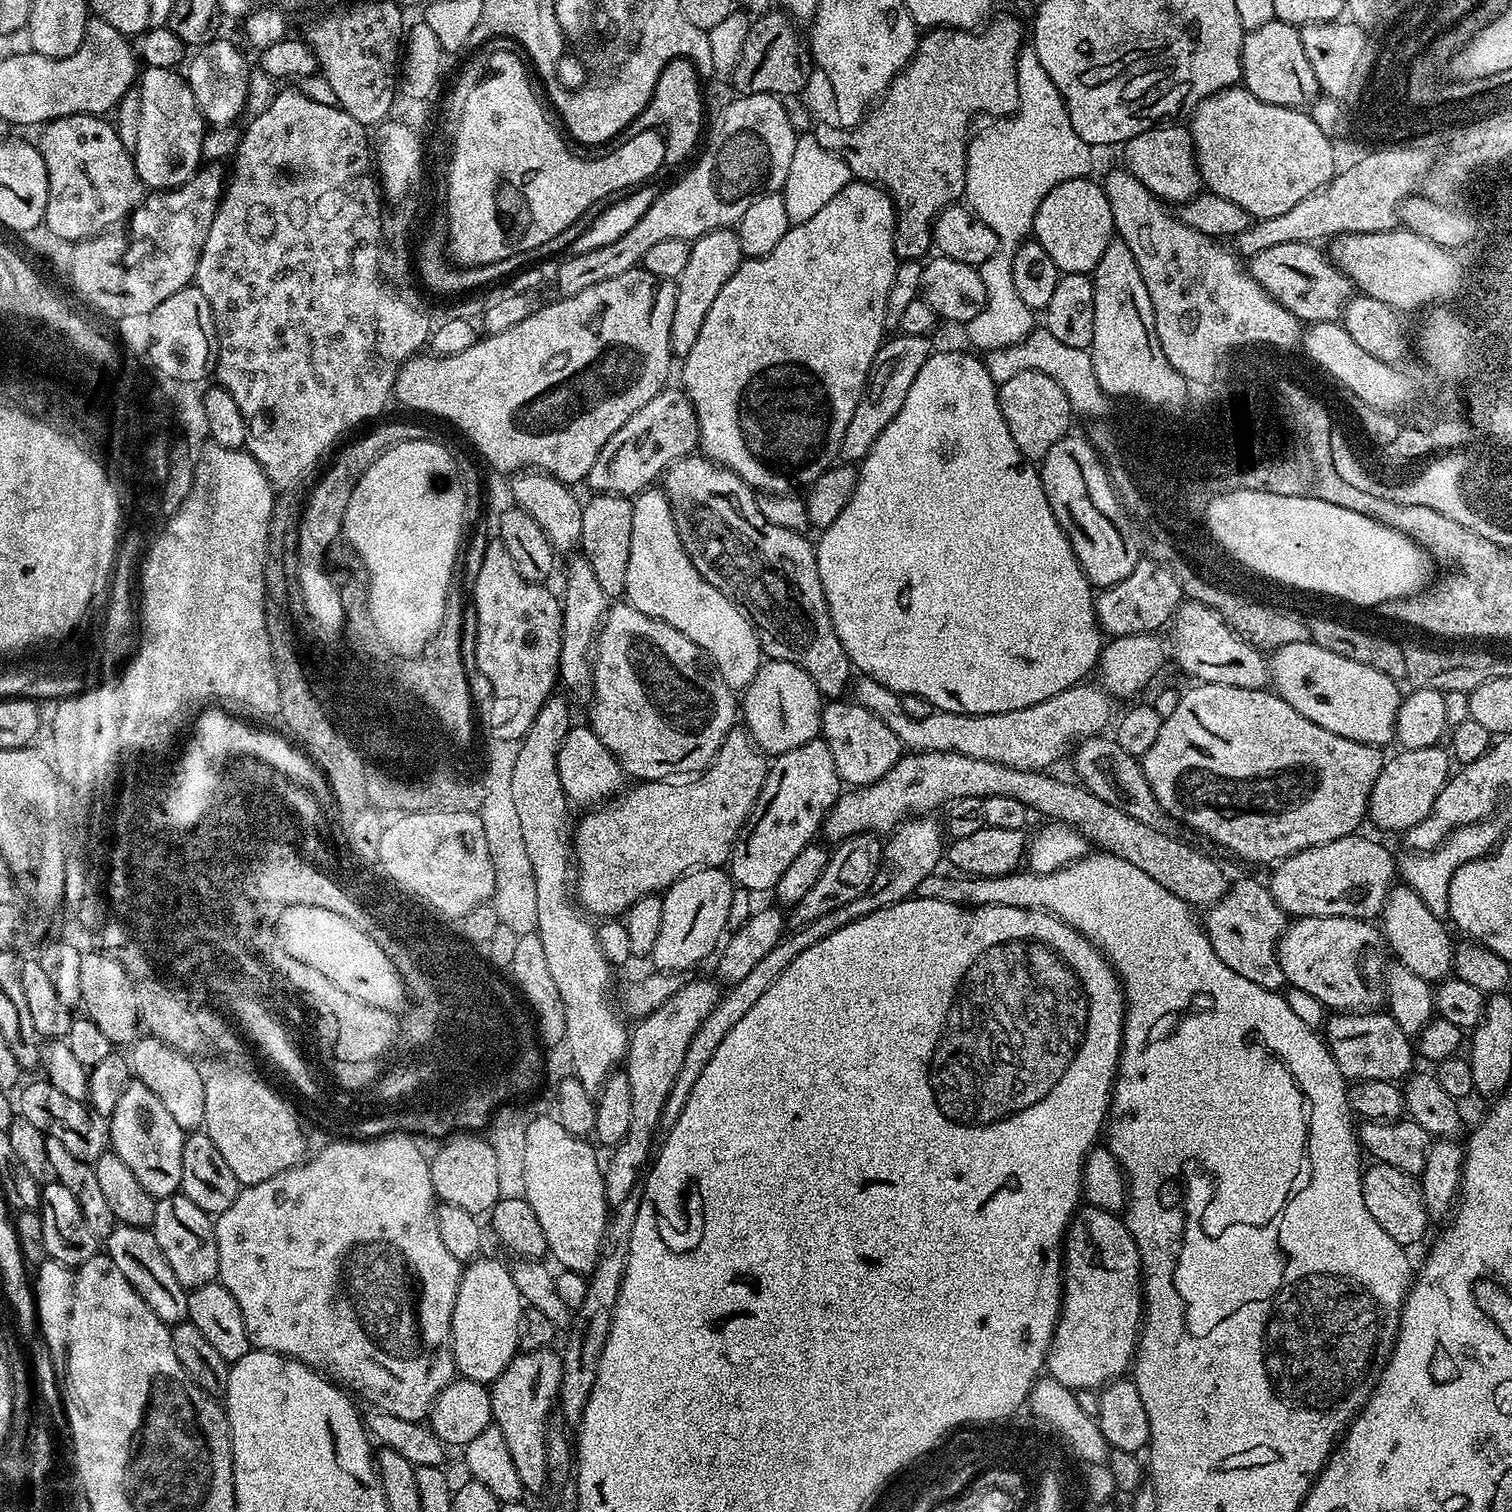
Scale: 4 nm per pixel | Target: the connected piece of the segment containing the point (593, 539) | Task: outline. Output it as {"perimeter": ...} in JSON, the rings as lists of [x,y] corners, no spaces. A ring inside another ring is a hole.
{"perimeter":[[[592,494],[589,500],[583,501],[580,513],[582,514],[582,534],[578,545],[579,551],[588,560],[594,575],[602,590],[610,598],[624,596],[626,590],[626,566],[630,562],[630,530],[632,529],[632,500],[626,496],[615,494]]]}

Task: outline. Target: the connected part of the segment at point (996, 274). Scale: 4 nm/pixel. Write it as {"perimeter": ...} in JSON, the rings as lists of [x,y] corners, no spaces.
{"perimeter":[[[1024,50],[1020,53],[1020,59],[1016,62],[1016,73],[1018,74],[1018,98],[1019,106],[1016,107],[1011,119],[1004,118],[999,121],[996,128],[996,136],[984,136],[981,140],[976,138],[969,139],[968,157],[964,167],[964,196],[966,197],[967,207],[972,209],[974,215],[1000,240],[1000,251],[990,254],[986,262],[978,265],[982,286],[986,286],[986,306],[976,317],[969,320],[966,325],[968,340],[973,344],[973,349],[987,354],[1014,346],[1022,342],[1037,327],[1038,320],[1034,317],[1034,309],[1026,306],[1022,298],[1018,298],[1018,289],[1014,287],[1014,270],[1012,269],[1012,253],[1029,239],[1032,231],[1032,223],[1036,217],[1036,211],[1040,205],[1040,200],[1054,190],[1062,182],[1070,182],[1074,178],[1085,178],[1092,168],[1093,149],[1074,130],[1070,122],[1070,114],[1064,105],[1062,94],[1054,82],[1050,82],[1050,74],[1042,70],[1042,62],[1038,62],[1038,54],[1034,50]]]}

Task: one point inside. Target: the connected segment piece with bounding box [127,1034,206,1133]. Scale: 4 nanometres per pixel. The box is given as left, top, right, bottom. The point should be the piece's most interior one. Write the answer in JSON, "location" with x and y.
{"location":[168,1073]}

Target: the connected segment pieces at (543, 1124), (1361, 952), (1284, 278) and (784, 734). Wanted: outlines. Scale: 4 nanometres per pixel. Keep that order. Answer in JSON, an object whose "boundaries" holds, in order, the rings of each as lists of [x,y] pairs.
{"boundaries":[[[[533,1115],[525,1131],[525,1146],[524,1146],[524,1166],[525,1166],[525,1196],[528,1205],[534,1210],[534,1215],[538,1217],[538,1223],[542,1226],[542,1234],[546,1234],[546,1242],[548,1243],[548,1252],[550,1256],[560,1263],[561,1269],[570,1272],[583,1272],[585,1274],[591,1273],[592,1268],[596,1264],[596,1260],[600,1257],[600,1246],[604,1243],[604,1229],[608,1226],[608,1218],[610,1209],[606,1198],[604,1197],[604,1173],[602,1171],[601,1161],[596,1161],[597,1149],[582,1136],[575,1136],[570,1134],[570,1130],[566,1130],[566,1126],[560,1126],[551,1118],[538,1117]]],[[[1302,916],[1293,919],[1291,923],[1285,927],[1284,932],[1280,935],[1280,940],[1276,944],[1276,957],[1284,971],[1284,979],[1291,987],[1298,990],[1306,990],[1306,994],[1314,994],[1314,998],[1318,998],[1318,1002],[1324,1004],[1325,1009],[1337,1012],[1374,1012],[1377,1011],[1385,1003],[1384,995],[1384,977],[1386,975],[1386,959],[1384,960],[1384,952],[1386,956],[1386,941],[1379,927],[1375,928],[1375,923],[1366,920],[1353,920],[1351,916]]],[[[1282,242],[1282,246],[1270,246],[1262,254],[1251,257],[1252,276],[1271,294],[1290,314],[1302,322],[1320,324],[1324,320],[1333,322],[1343,317],[1348,301],[1354,296],[1352,279],[1332,262],[1331,255],[1315,243]]],[[[768,660],[761,663],[758,674],[748,684],[742,692],[742,724],[748,729],[753,744],[761,753],[775,758],[781,756],[783,752],[794,750],[806,742],[817,739],[820,736],[820,709],[822,707],[822,697],[820,686],[798,666],[790,662],[781,660]]]]}

